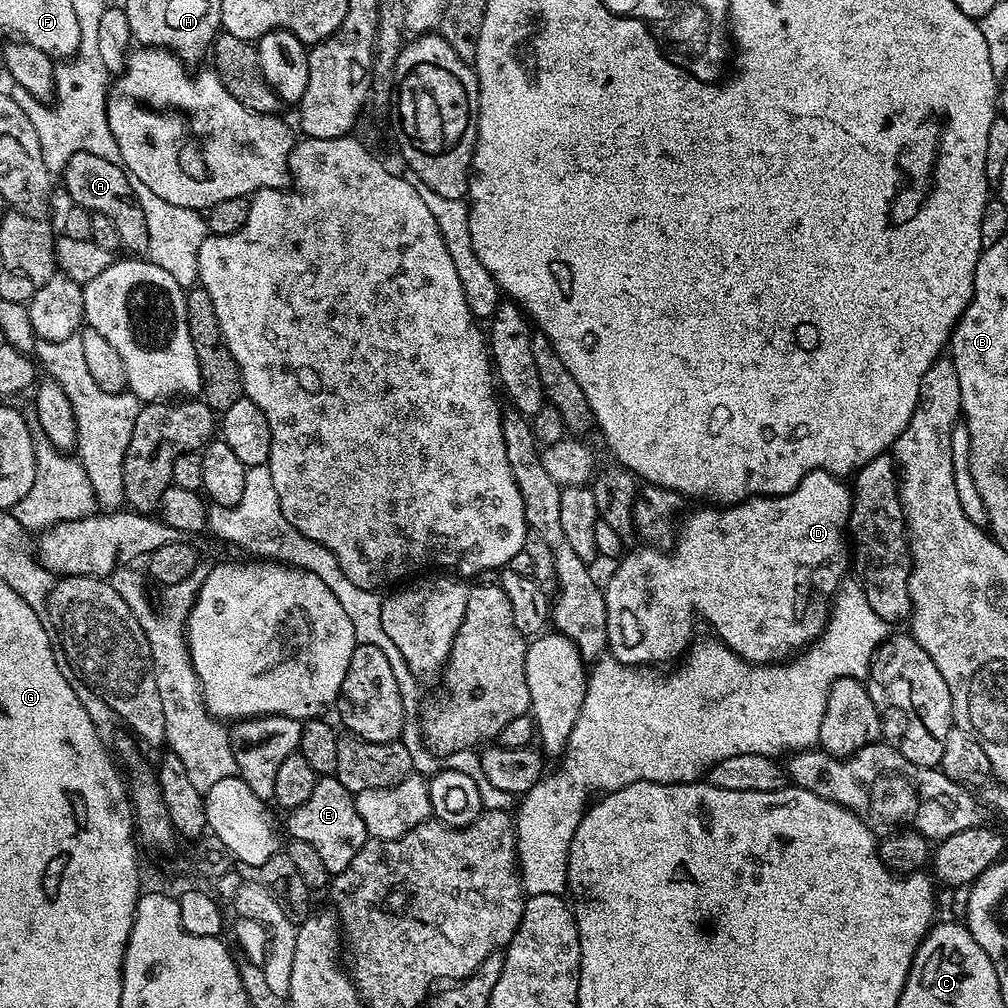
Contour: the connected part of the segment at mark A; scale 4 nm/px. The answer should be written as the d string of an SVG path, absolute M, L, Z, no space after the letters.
M79 152L74 154L74 158L70 158L70 162L66 162L64 171L62 173L62 179L64 179L64 188L68 191L68 196L73 205L77 208L84 208L87 212L97 212L103 214L104 217L110 218L110 222L114 222L114 230L118 230L118 238L120 239L120 248L126 250L129 248L129 253L132 254L144 254L148 250L148 231L146 230L146 214L142 214L142 206L138 206L138 198L134 198L134 190L130 190L130 182L128 181L129 175L127 171L121 165L115 164L114 162L106 162L106 158L98 158L98 154L86 154L85 152Z

